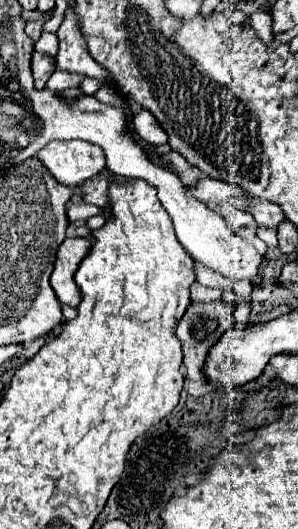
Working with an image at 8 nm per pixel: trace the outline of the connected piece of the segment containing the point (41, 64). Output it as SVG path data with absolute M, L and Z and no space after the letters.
M34 52L34 56L32 56L32 74L34 74L34 80L36 80L36 88L38 90L46 86L48 78L52 76L54 70L56 70L56 60L52 56Z

